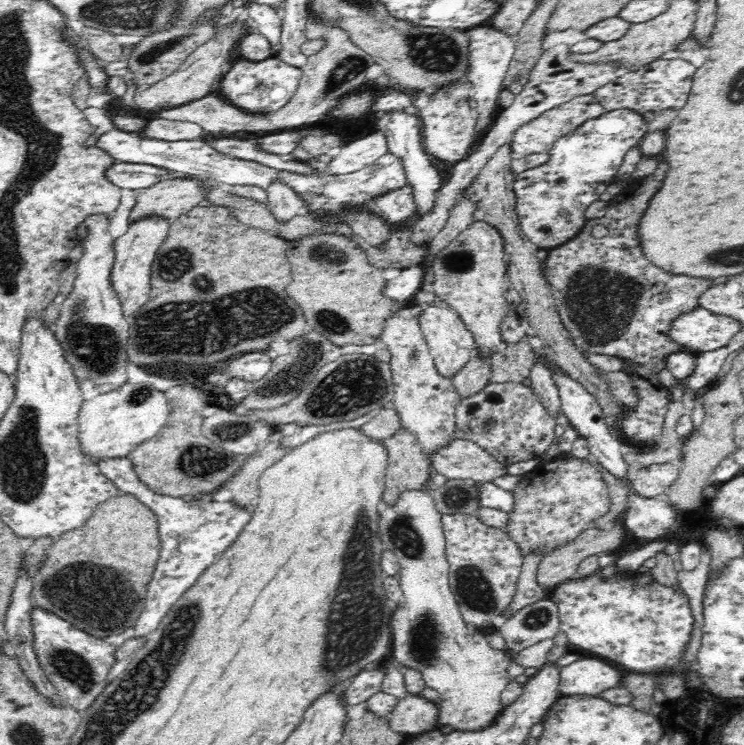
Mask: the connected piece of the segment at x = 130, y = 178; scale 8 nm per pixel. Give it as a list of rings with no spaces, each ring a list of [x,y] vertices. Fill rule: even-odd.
[[[117,162],[106,170],[106,179],[122,188],[134,190],[136,188],[148,188],[156,182],[167,178],[174,173],[168,169],[152,166],[150,164],[134,164],[131,162]]]

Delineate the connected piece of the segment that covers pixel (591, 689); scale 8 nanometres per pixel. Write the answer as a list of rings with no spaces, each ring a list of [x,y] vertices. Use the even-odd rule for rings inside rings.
[[[582,656],[561,668],[559,692],[562,696],[597,697],[607,689],[621,687],[622,678],[622,672],[607,661],[594,656]]]

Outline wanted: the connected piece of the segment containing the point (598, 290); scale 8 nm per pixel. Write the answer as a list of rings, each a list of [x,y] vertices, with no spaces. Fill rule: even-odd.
[[[662,162],[658,170],[644,178],[644,180],[632,180],[622,188],[621,193],[614,196],[608,204],[608,211],[603,218],[587,220],[582,230],[566,242],[548,250],[548,256],[542,261],[543,273],[548,283],[551,284],[551,292],[555,298],[555,307],[558,317],[566,330],[571,334],[574,344],[582,349],[585,354],[601,354],[616,358],[629,360],[633,367],[626,372],[634,382],[634,390],[638,395],[638,402],[621,414],[619,427],[621,433],[627,440],[627,444],[640,444],[650,446],[657,444],[663,438],[664,420],[668,412],[670,391],[660,383],[658,374],[664,370],[666,357],[678,352],[686,352],[683,346],[668,338],[670,324],[684,312],[690,312],[698,308],[698,298],[710,288],[712,279],[692,278],[691,276],[676,276],[670,272],[660,269],[650,260],[646,259],[640,246],[637,234],[638,224],[648,208],[650,198],[662,188],[664,176],[666,176],[666,164]],[[594,226],[606,226],[609,231],[602,238],[592,236]]]

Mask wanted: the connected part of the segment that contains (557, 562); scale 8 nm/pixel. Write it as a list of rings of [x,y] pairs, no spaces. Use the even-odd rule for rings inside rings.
[[[610,525],[607,528],[600,529],[594,526],[593,529],[586,529],[570,540],[568,544],[556,548],[552,553],[544,554],[540,565],[538,566],[537,582],[543,588],[560,585],[562,582],[576,578],[578,566],[590,556],[616,553],[626,543],[626,527],[623,525]]]

